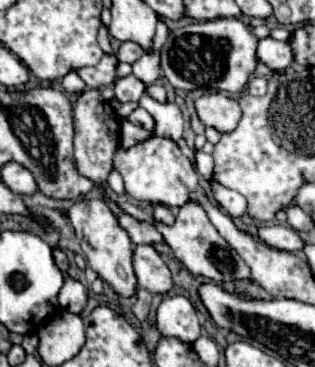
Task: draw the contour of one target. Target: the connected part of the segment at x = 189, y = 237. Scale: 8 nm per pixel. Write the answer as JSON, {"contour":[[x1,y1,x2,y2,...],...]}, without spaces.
{"contour":[[117,201,117,205,121,207,121,211,125,211,127,215,139,219,139,221,147,221,155,223,155,227,161,231,165,243,173,249,175,257,193,273,193,275,201,275,205,279,211,279,215,283,227,283,233,279,247,279,251,277,247,263,237,255,237,251,233,251,229,247,229,243,219,235,219,231,211,225,209,217,205,215,205,209,199,203,185,203,179,207,179,215,173,227,167,227,163,223,157,223,152,215,143,213,139,207,127,203,127,201]]}

